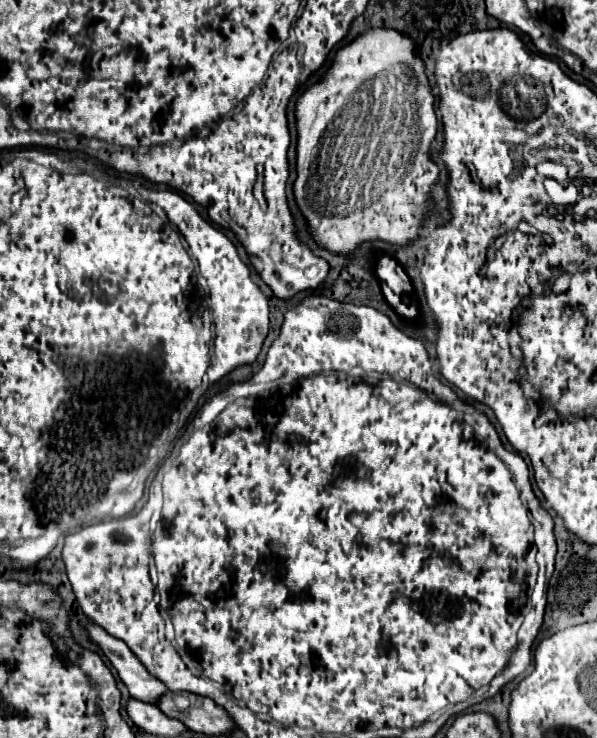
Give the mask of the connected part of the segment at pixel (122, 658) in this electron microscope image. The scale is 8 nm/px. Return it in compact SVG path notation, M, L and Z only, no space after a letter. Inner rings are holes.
M92 622L88 624L88 634L90 640L104 650L112 666L118 670L118 676L130 690L130 696L148 704L158 704L156 700L160 700L168 692L166 684L154 678L122 640L110 636L106 630Z

